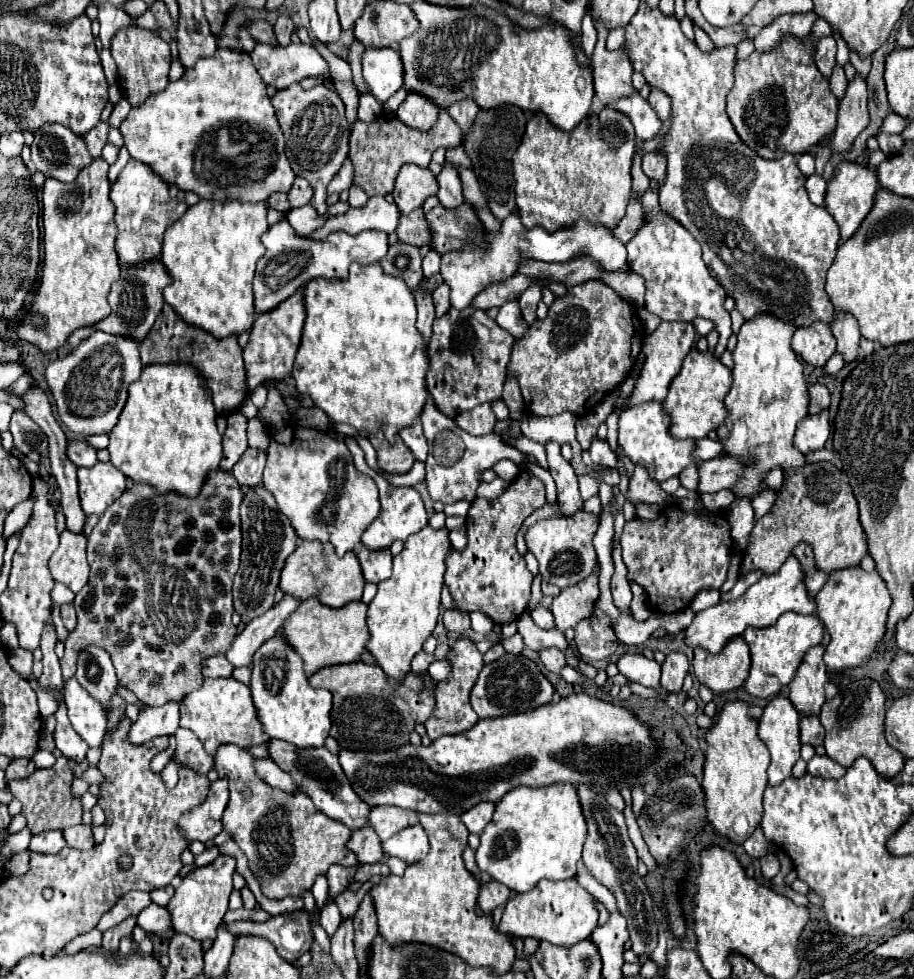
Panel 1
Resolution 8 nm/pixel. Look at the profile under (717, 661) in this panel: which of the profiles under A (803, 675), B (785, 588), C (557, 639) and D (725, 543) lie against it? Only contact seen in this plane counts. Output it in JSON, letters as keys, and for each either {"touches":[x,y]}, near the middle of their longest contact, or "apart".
{"A":"apart","B":{"touches":[721,647]},"C":"apart","D":"apart"}

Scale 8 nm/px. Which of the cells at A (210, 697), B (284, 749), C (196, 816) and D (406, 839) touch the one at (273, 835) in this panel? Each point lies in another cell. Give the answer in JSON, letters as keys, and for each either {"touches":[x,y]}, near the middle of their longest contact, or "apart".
{"A":{"touches":[230,743]},"B":{"touches":[321,810]},"C":{"touches":[227,801]},"D":"apart"}

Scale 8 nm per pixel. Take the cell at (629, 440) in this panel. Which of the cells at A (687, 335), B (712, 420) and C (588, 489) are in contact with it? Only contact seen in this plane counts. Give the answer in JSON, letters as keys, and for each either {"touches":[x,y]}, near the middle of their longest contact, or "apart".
{"A":{"touches":[646,401]},"B":{"touches":[670,425]},"C":"apart"}

